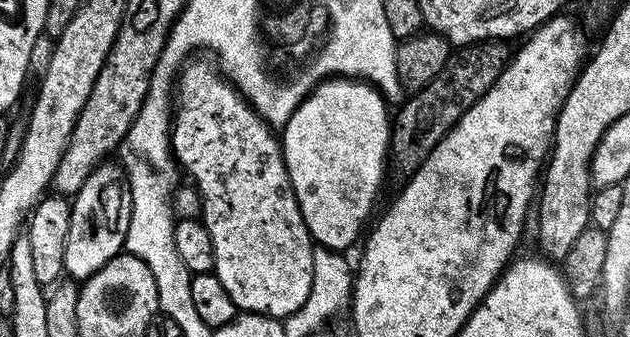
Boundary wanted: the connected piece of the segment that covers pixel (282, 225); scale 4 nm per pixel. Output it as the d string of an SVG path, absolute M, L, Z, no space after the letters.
M199 56L199 58L194 62L194 60L188 61L186 65L182 67L181 73L177 78L177 105L173 110L173 129L171 132L171 153L175 156L175 161L178 163L180 167L183 166L187 169L187 174L190 181L193 183L195 189L199 191L199 194L202 198L202 215L201 220L205 224L205 228L209 232L209 236L213 240L213 256L215 257L215 269L214 274L218 276L221 280L222 286L225 287L225 292L229 292L229 300L233 300L233 304L235 305L236 311L246 312L248 314L264 314L265 316L269 316L270 318L284 319L289 317L293 312L297 312L297 308L301 308L301 304L305 304L305 299L309 296L309 288L313 288L313 252L316 248L316 243L313 241L312 236L310 234L309 228L306 227L305 220L302 218L301 208L298 206L297 196L294 195L294 190L290 184L289 172L286 171L286 165L283 163L283 147L281 145L280 139L277 137L276 131L272 129L270 125L265 121L264 115L260 113L256 107L252 106L251 103L243 96L242 93L224 75L221 73L220 67L216 65L214 61L206 62L206 57Z

